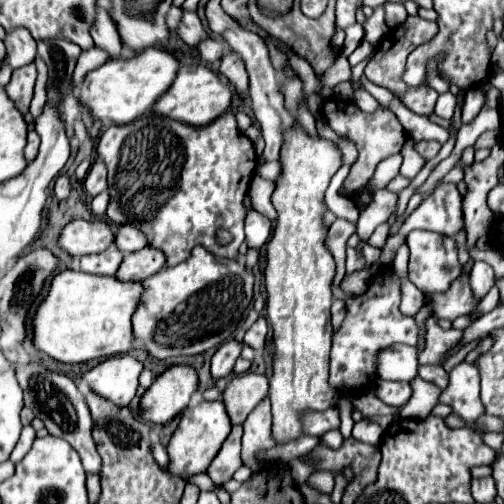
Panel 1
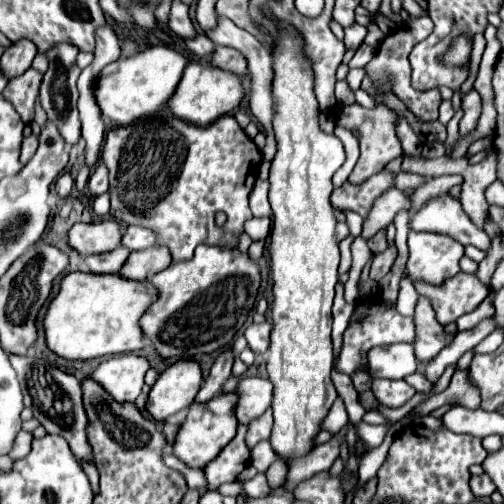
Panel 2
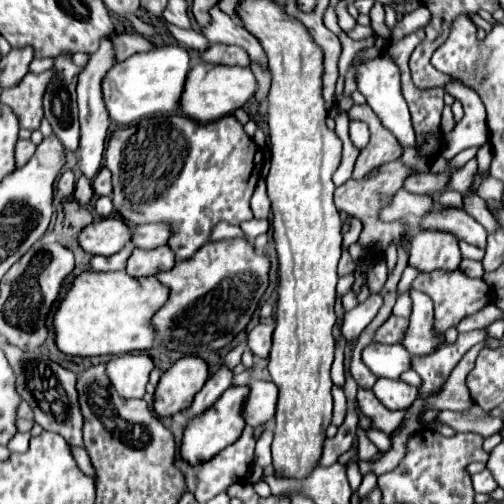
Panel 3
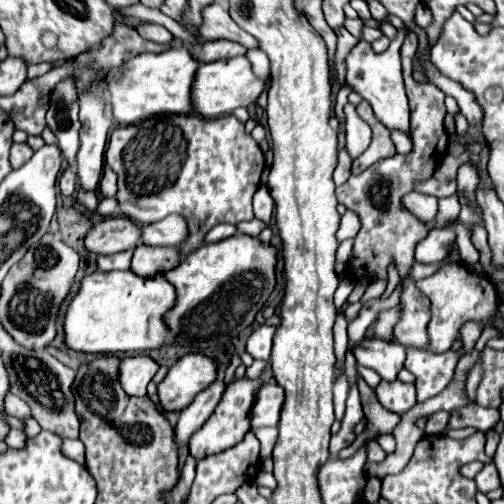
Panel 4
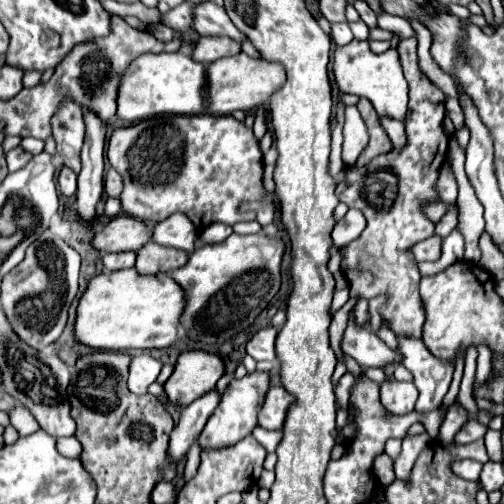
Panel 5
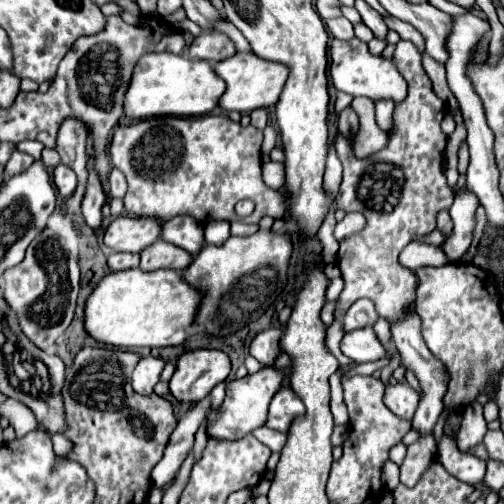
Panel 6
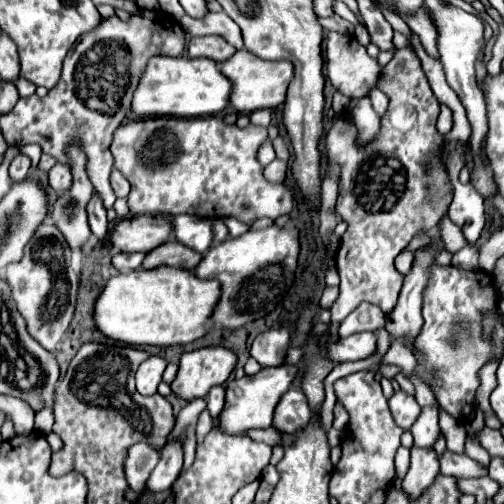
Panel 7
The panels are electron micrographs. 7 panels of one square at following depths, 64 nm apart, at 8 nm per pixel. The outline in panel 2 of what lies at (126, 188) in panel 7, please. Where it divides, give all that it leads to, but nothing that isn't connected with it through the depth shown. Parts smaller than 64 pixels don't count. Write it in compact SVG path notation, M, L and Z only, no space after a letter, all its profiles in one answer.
M102 162L96 164L96 168L92 170L88 190L92 196L100 196L100 194L108 192L108 168Z

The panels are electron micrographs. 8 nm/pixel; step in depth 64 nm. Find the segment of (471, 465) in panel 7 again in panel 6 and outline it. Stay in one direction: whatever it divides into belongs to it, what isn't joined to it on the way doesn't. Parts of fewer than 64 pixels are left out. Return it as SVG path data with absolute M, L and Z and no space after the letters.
M444 434L442 442L438 444L438 462L460 481L468 484L478 484L484 480L486 462L474 456L461 453L456 442Z

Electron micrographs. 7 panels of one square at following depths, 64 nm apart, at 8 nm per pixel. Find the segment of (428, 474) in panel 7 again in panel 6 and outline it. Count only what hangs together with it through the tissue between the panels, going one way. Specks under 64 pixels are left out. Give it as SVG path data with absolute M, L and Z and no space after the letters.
M434 436L428 440L418 440L410 444L406 460L400 466L400 482L408 488L414 488L422 480L424 472L434 464L436 450L438 446L434 442Z

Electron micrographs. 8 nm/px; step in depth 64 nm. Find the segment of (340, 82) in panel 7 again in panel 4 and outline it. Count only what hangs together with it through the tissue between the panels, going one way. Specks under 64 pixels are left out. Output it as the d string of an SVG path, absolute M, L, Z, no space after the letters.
M398 30L396 40L390 42L388 50L382 54L376 54L368 42L360 40L350 54L346 56L346 78L344 86L350 86L354 92L358 92L364 100L370 102L376 118L386 126L386 128L400 128L408 132L408 98L404 92L404 80L402 80L402 66L400 66L400 46L406 36L406 30Z

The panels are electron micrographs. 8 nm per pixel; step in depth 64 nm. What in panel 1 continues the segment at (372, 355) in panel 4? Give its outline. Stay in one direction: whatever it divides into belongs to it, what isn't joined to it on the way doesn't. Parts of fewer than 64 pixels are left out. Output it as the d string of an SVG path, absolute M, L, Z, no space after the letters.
M406 344L384 348L376 358L376 374L382 380L410 382L418 374L418 350Z

